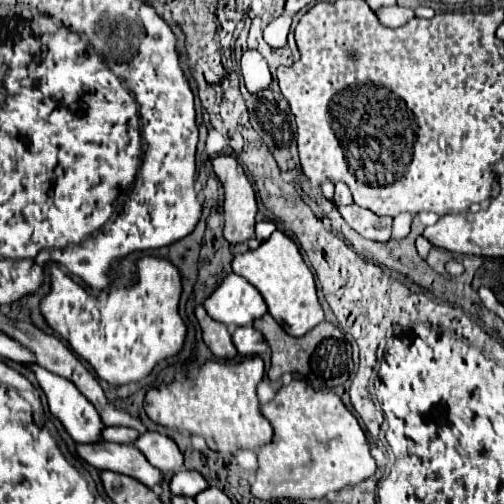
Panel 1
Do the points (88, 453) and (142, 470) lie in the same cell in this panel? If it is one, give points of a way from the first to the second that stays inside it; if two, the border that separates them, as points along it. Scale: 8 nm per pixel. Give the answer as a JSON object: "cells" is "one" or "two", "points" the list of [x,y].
{"cells":"one","points":[[115,462]]}

